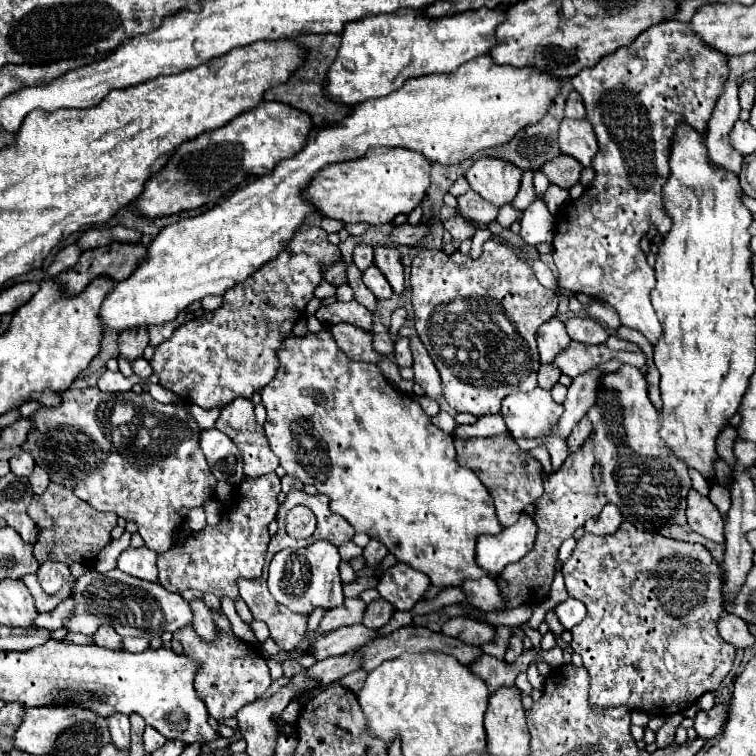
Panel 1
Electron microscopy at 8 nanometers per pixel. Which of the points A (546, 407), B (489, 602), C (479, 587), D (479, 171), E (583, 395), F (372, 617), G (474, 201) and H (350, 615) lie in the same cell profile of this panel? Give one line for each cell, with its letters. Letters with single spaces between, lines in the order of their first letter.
A
B C
D
E
F
G
H

